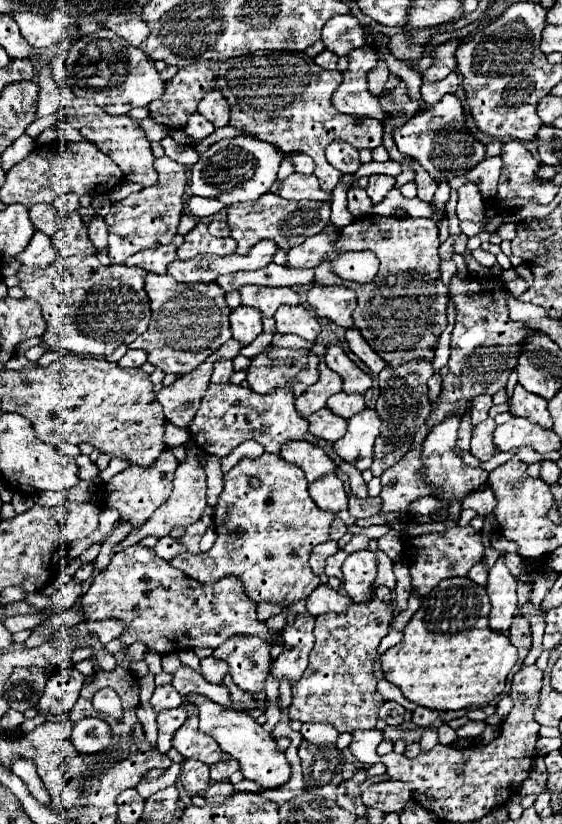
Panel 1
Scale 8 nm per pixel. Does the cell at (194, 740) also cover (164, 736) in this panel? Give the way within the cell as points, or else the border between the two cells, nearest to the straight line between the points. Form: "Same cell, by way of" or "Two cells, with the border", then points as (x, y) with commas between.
Two cells, with the border (173, 747), (172, 738), (174, 734), (188, 719), (188, 713), (185, 707), (182, 706)

